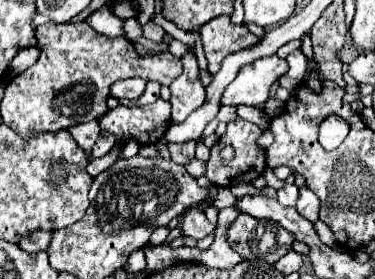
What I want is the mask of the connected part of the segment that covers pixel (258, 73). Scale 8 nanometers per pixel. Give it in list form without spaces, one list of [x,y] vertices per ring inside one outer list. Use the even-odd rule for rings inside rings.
[[[277,55],[261,57],[239,69],[237,77],[225,87],[221,105],[255,105],[261,107],[269,99],[271,85],[287,73],[289,65]]]

